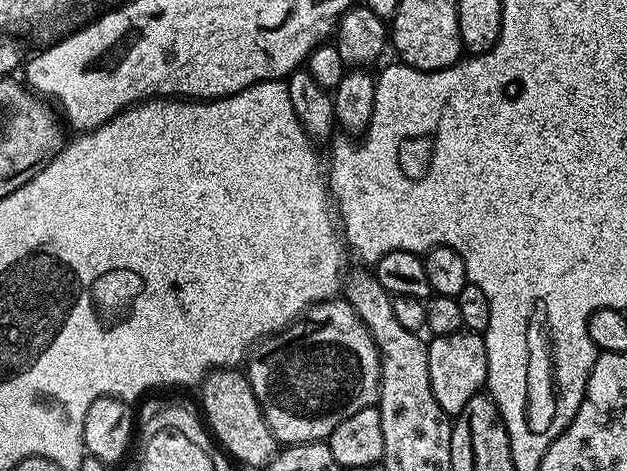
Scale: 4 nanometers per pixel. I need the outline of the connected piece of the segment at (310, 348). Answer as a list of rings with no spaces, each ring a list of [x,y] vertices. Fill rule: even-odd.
[[[335,296],[329,302],[316,302],[297,322],[291,322],[285,330],[278,331],[273,335],[270,350],[263,352],[259,358],[251,357],[248,362],[248,377],[252,384],[252,392],[256,392],[256,400],[260,404],[260,408],[264,412],[264,420],[268,424],[268,428],[273,432],[274,437],[282,444],[293,444],[295,442],[320,442],[329,439],[330,433],[336,428],[336,424],[340,424],[344,420],[348,420],[348,416],[353,416],[355,412],[360,412],[364,408],[375,405],[378,401],[378,389],[382,383],[382,357],[378,354],[378,346],[372,340],[372,336],[368,332],[368,328],[360,320],[360,316],[356,316],[356,312],[352,308],[352,304],[343,300],[341,297]]]

